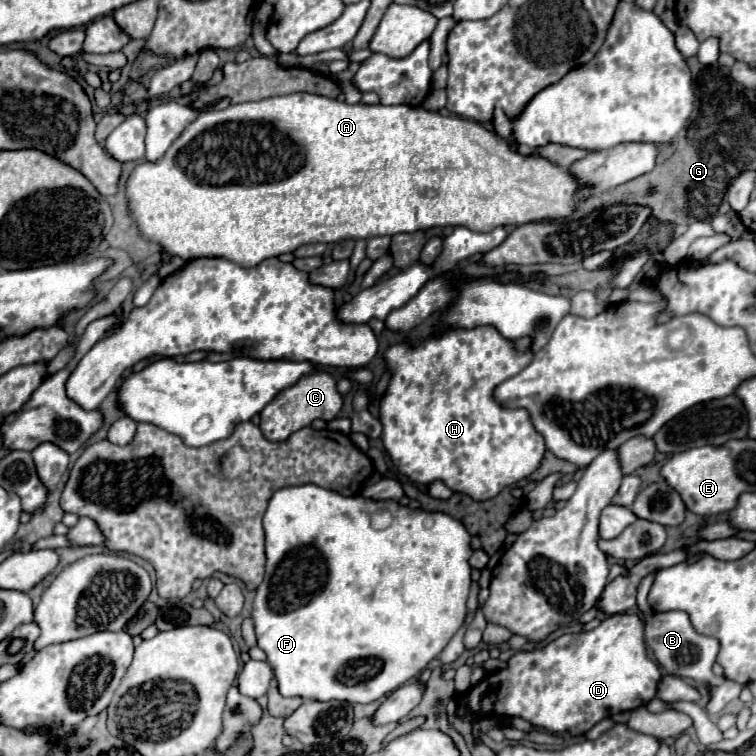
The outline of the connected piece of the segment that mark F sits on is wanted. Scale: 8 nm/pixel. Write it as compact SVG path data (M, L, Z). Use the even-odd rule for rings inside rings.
M296 485L278 489L266 509L264 515L264 531L266 531L266 575L260 587L256 589L252 621L256 627L258 647L266 653L270 667L278 679L280 693L284 697L302 697L314 701L348 701L348 703L374 703L388 693L396 691L400 685L418 677L426 665L440 655L440 651L448 645L454 633L462 627L466 617L466 601L470 591L470 565L468 559L472 555L470 535L460 521L446 513L428 513L422 509L408 509L398 505L396 501L372 501L362 495L344 497L336 491L318 487L318 485Z

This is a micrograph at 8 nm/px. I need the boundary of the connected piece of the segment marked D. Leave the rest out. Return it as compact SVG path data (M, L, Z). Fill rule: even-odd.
M620 613L604 619L592 631L562 635L556 641L548 643L544 649L530 653L516 653L508 661L506 669L488 675L458 699L458 715L470 711L482 715L496 713L504 717L522 717L534 727L542 727L550 733L568 731L572 735L582 735L606 717L646 705L650 699L654 699L660 677L662 675L658 665L648 657L646 651L642 619L634 613Z

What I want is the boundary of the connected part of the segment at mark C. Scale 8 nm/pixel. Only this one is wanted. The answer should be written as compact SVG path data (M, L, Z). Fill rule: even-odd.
M316 371L302 377L296 385L284 389L274 401L270 401L260 413L260 429L268 441L286 441L292 433L310 425L314 419L332 421L342 409L342 395L336 391L336 381L326 371Z

